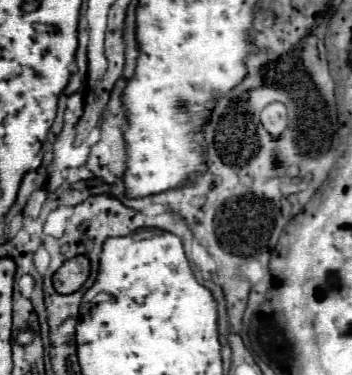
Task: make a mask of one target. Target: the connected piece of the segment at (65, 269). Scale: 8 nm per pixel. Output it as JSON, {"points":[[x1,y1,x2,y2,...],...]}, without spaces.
{"points":[[74,256,66,260,54,274,54,288,60,294,72,294,86,282,88,274,90,274,88,256]]}

